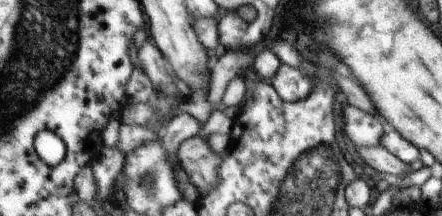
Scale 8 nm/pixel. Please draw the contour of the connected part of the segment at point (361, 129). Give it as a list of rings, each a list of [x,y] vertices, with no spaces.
[[[347,103],[340,110],[344,120],[344,132],[354,147],[379,144],[384,133],[382,130],[385,130],[386,126],[382,126],[376,116],[366,114]]]

